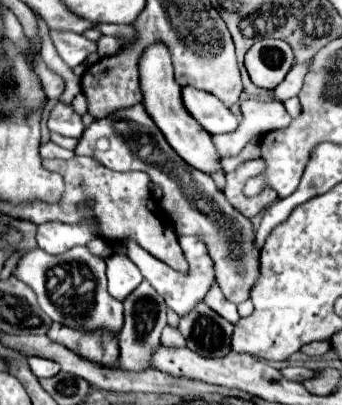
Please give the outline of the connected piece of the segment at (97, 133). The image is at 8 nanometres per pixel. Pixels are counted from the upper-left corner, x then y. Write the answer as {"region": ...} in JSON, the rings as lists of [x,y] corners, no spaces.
{"region":[[[140,103],[118,109],[104,119],[96,119],[80,137],[74,153],[92,157],[112,171],[148,173],[150,181],[162,187],[164,197],[160,209],[170,217],[174,229],[180,235],[200,235],[204,239],[214,259],[216,281],[224,297],[236,305],[248,299],[248,291],[258,275],[258,251],[254,251],[252,223],[230,207],[210,175],[190,167],[176,155]]]}

